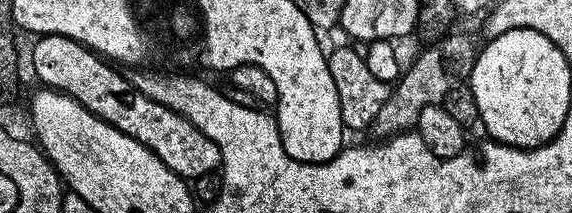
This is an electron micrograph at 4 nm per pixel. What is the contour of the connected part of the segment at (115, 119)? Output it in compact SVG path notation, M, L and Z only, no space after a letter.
M40 35L34 42L31 47L31 67L35 70L36 77L43 82L40 84L44 88L61 91L64 95L73 97L85 109L89 109L89 113L93 113L111 127L145 145L169 170L188 181L199 179L206 171L211 171L214 167L216 170L220 166L219 147L208 137L206 131L197 129L196 123L189 122L185 117L173 113L173 109L161 105L158 98L151 96L150 99L145 92L135 91L134 85L121 72L114 71L119 69L104 61L90 48L64 35Z

